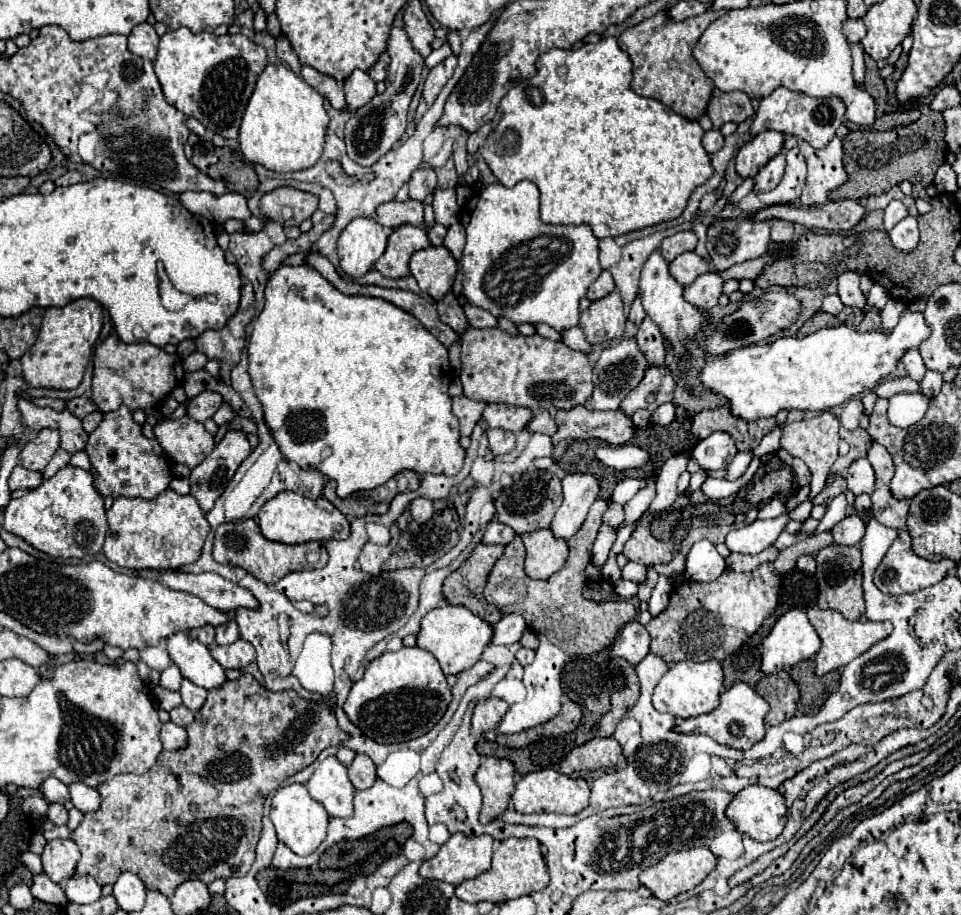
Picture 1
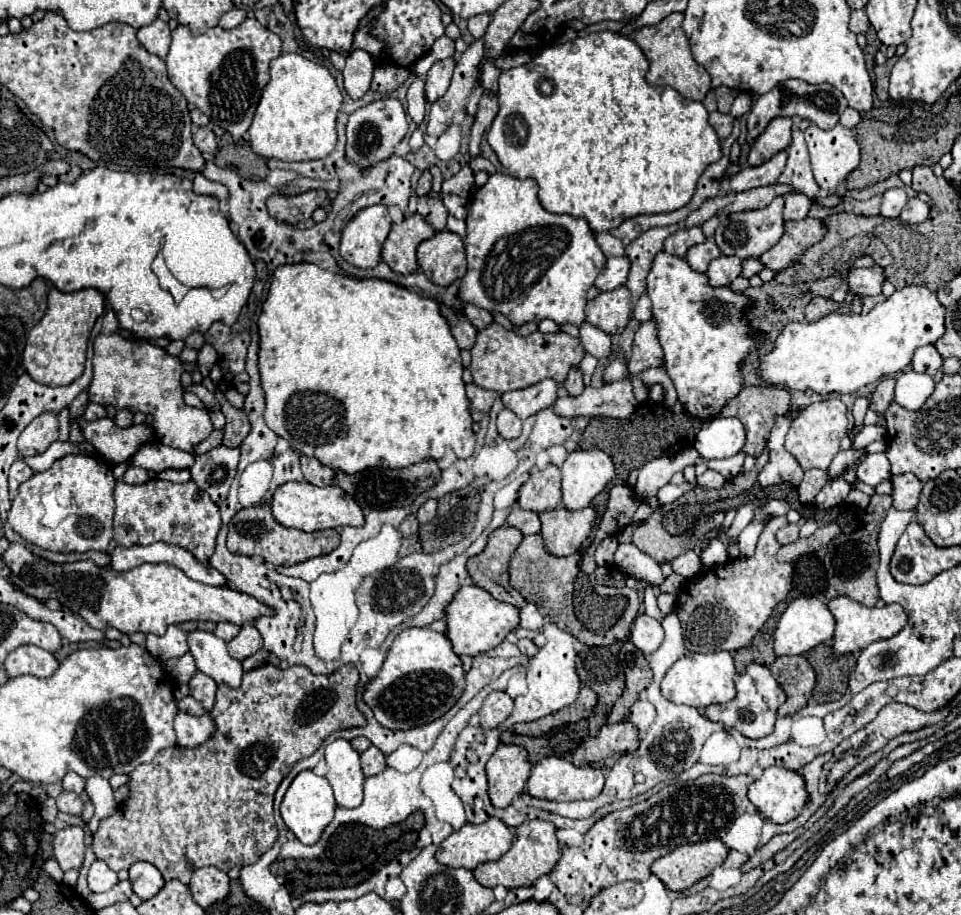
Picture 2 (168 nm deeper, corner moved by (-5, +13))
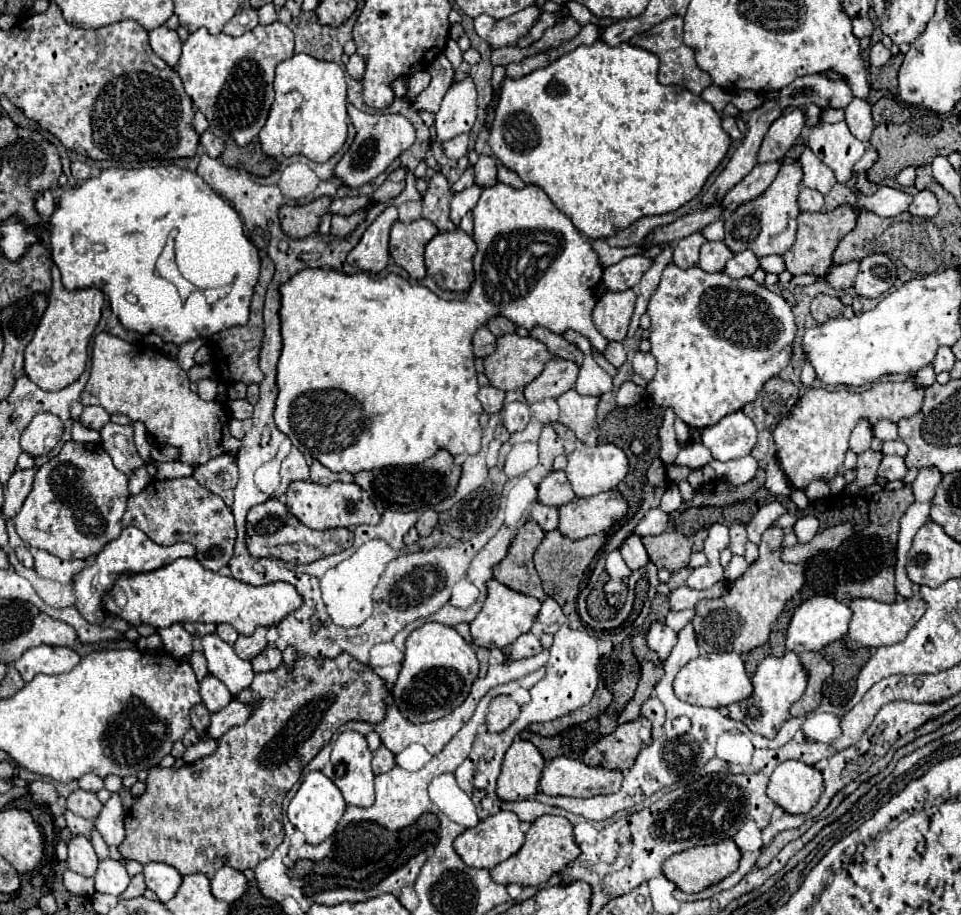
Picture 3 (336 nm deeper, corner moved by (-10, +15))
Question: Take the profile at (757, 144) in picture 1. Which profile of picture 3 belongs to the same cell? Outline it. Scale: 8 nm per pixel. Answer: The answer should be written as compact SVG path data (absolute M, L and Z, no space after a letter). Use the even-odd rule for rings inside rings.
M795 109L787 115L781 115L773 125L769 127L761 149L759 149L759 163L767 161L781 161L793 141L801 135L801 129L805 125L805 115L801 109Z

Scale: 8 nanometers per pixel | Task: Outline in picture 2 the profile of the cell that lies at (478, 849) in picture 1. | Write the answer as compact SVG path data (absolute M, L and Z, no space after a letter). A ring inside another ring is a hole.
M492 817L488 819L486 823L480 823L480 825L472 825L472 823L466 823L462 829L454 831L450 837L446 837L442 841L442 845L438 847L438 853L436 853L436 859L442 863L442 865L448 865L448 867L464 867L464 869L476 869L480 863L486 863L486 861L496 861L500 859L510 847L512 847L512 829Z

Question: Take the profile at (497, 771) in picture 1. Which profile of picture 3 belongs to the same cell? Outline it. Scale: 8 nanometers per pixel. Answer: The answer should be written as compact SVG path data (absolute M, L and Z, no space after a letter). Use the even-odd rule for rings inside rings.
M515 739L507 749L497 779L497 797L501 801L523 801L537 793L537 783L545 761L531 741Z

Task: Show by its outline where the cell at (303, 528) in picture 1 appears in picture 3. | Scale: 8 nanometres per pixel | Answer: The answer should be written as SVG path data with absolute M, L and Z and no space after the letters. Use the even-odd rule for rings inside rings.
M293 481L287 489L287 509L291 515L295 515L303 525L309 529L335 529L335 527L347 527L353 529L361 523L375 525L381 517L369 499L369 495L355 483L331 483L331 485L317 485L313 481Z

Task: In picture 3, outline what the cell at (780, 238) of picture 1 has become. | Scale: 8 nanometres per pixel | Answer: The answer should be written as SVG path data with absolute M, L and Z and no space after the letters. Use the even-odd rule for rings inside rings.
M801 189L799 197L797 197L797 203L799 203L799 209L801 211L821 211L823 207L823 195L817 193L815 189Z

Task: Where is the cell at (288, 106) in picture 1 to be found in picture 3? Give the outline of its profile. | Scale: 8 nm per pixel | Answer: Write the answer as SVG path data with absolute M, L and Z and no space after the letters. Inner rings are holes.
M295 53L275 71L275 101L265 127L259 133L261 149L269 157L305 155L311 161L329 161L347 139L347 91L345 73L337 63L319 61L307 53Z

